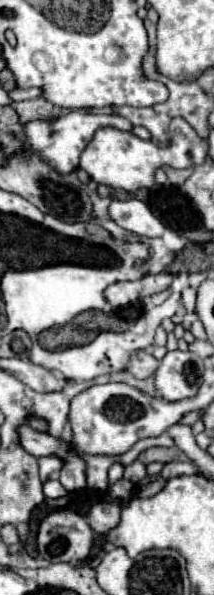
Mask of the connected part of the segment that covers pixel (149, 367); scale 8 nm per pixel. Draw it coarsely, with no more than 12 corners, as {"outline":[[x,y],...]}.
{"outline":[[138,350],[130,356],[128,372],[148,378],[156,372],[158,360]]}

